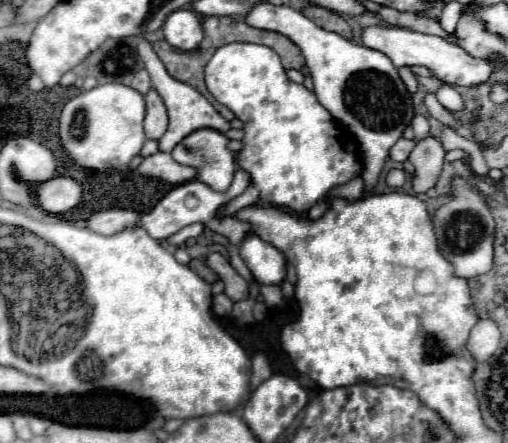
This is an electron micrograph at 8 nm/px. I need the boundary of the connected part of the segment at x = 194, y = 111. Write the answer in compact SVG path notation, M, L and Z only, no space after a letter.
M138 38L140 44L138 44L138 52L142 54L142 60L146 64L146 70L152 78L152 88L158 90L158 94L162 96L166 108L168 108L168 116L170 116L170 126L166 130L166 134L158 140L160 142L160 150L162 152L170 152L174 150L174 146L186 138L188 134L196 132L196 130L202 130L202 128L212 128L212 130L218 130L218 132L226 132L230 130L230 124L214 110L214 106L202 96L198 94L198 90L194 90L192 86L186 86L184 82L178 82L174 78L170 78L170 74L166 74L166 68L162 66L162 62L158 62L158 58L154 58L154 50L150 50L150 42L146 42L146 38Z

